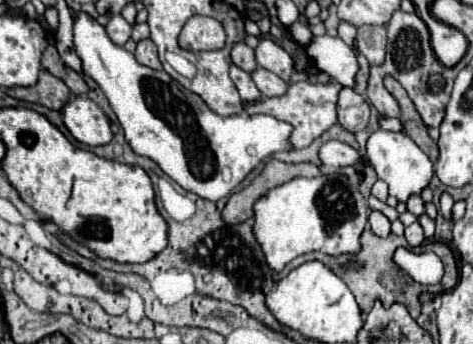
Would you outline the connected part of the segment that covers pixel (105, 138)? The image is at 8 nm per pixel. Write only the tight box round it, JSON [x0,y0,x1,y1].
[61,95,113,147]

